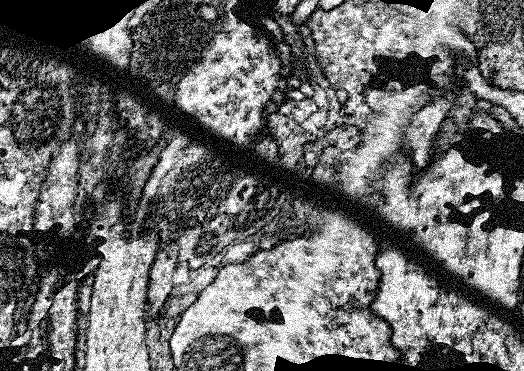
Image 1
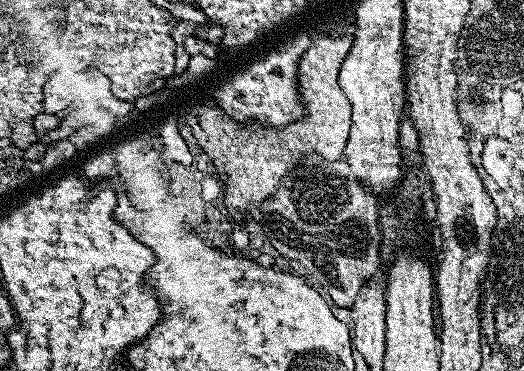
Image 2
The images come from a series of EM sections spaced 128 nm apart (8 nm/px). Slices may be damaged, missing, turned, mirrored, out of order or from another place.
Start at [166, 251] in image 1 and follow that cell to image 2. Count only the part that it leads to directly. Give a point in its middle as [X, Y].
[369, 316]

